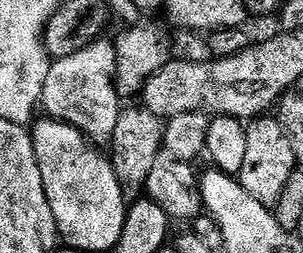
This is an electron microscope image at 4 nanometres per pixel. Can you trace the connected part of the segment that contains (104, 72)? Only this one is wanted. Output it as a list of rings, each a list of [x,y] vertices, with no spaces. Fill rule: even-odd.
[[[107,39],[93,42],[89,47],[77,51],[77,55],[52,60],[49,75],[45,75],[42,112],[44,109],[47,112],[44,114],[52,121],[73,127],[96,146],[106,146],[117,127],[121,112],[121,98],[113,80],[114,71],[115,46]]]

